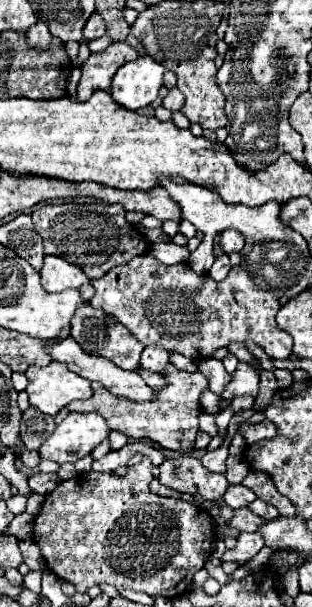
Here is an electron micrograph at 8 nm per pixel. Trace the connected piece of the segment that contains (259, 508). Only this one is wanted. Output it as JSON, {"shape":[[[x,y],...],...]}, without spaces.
{"shape":[[[262,499],[252,501],[252,503],[248,505],[248,509],[250,509],[252,513],[256,513],[256,515],[264,517],[264,519],[276,519],[276,517],[278,517],[276,507],[272,507],[270,503],[266,503],[266,501],[262,501]]]}

